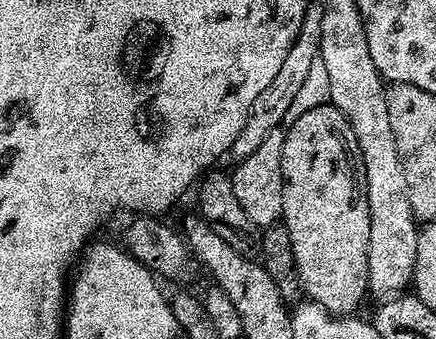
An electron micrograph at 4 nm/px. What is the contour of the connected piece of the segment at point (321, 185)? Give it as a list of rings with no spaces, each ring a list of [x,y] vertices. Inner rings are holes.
[[[326,105],[319,109],[311,109],[299,117],[299,121],[288,124],[285,140],[283,141],[283,213],[281,214],[283,225],[289,230],[291,237],[291,249],[295,249],[295,265],[301,278],[301,286],[304,294],[312,302],[318,303],[323,309],[327,309],[330,315],[338,317],[349,317],[369,291],[369,266],[367,257],[369,256],[369,238],[371,237],[371,217],[369,216],[369,206],[367,205],[367,185],[365,184],[365,170],[363,169],[363,157],[359,149],[359,141],[355,141],[355,133],[351,133],[351,125],[343,113],[332,105]]]

